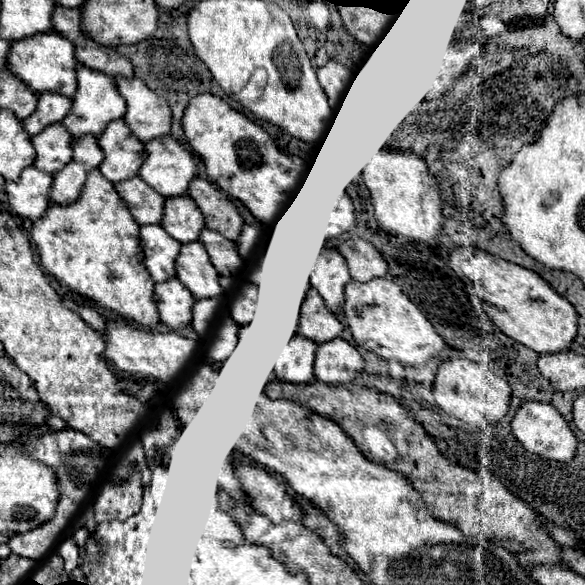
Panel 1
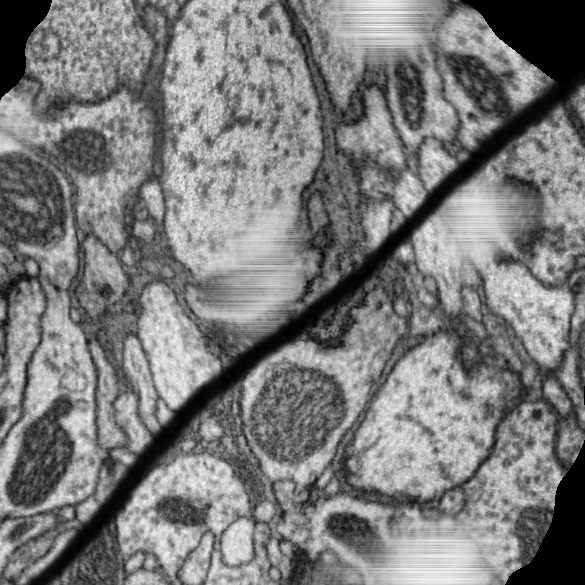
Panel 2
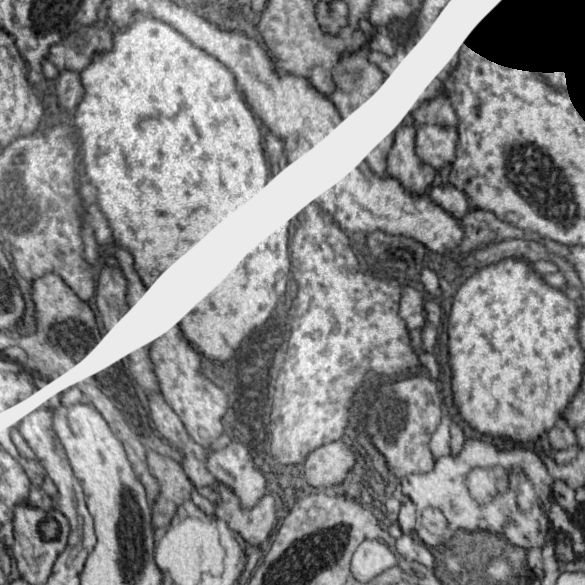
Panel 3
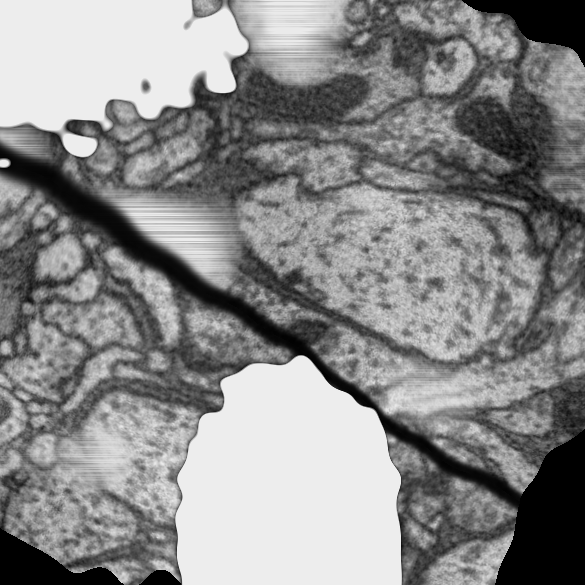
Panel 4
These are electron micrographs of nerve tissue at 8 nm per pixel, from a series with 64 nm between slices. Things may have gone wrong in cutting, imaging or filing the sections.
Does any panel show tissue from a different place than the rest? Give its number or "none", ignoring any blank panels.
1

